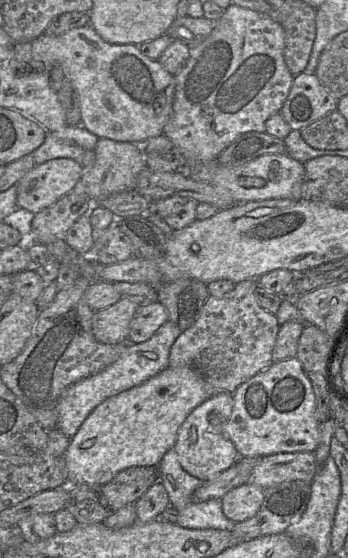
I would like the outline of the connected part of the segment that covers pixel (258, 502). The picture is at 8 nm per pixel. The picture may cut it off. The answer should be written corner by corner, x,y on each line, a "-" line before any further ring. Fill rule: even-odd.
246,483
231,489
220,500
224,515
240,523
257,514
264,501
264,489

